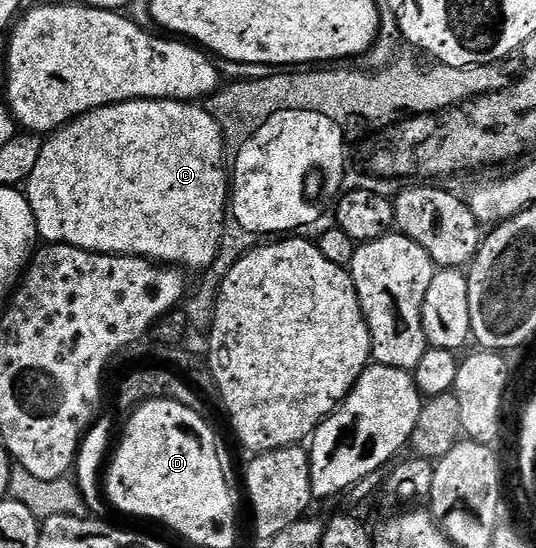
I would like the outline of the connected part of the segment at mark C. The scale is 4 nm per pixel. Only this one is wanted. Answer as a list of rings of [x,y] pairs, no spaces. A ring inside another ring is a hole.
[[[123,101],[117,105],[104,105],[101,109],[92,109],[55,130],[45,140],[42,156],[38,159],[32,174],[28,176],[26,196],[34,211],[36,232],[41,242],[53,245],[73,245],[79,249],[89,249],[92,253],[143,257],[153,263],[163,263],[168,267],[203,271],[208,268],[219,251],[224,213],[228,207],[228,187],[224,136],[218,123],[203,104],[186,101]]]

